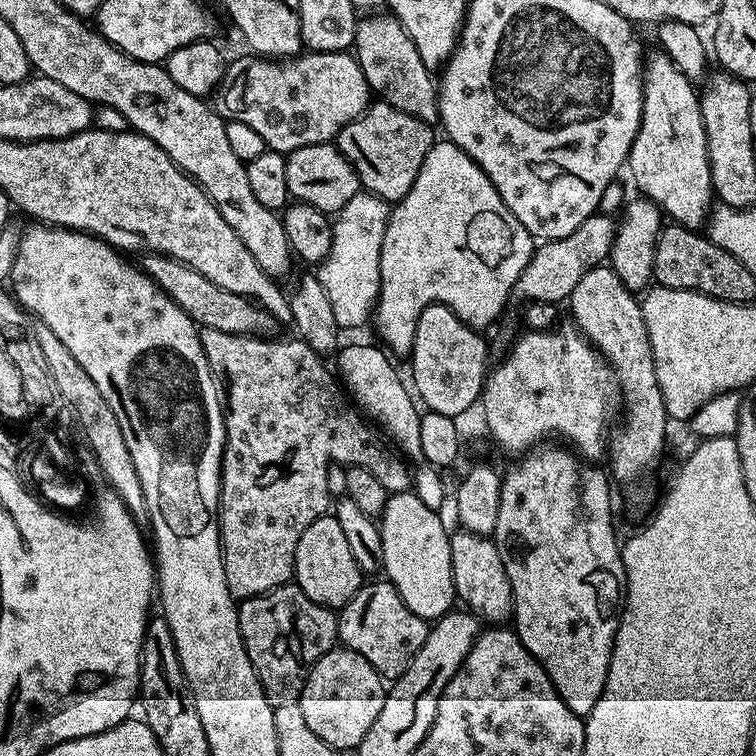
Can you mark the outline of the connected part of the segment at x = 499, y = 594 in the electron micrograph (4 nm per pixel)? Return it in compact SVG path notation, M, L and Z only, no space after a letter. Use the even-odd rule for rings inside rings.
M453 531L450 536L450 562L459 603L485 625L507 625L513 619L512 587L510 578L506 578L506 566L502 566L502 554L498 554L495 543L473 532Z

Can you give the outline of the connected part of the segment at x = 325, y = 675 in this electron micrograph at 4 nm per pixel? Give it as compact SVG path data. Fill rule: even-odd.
M337 646L327 652L310 670L299 698L300 709L306 723L322 742L337 750L354 750L366 738L370 726L374 726L374 718L382 711L386 695L386 681L379 676L362 658L362 654L354 654L354 650Z

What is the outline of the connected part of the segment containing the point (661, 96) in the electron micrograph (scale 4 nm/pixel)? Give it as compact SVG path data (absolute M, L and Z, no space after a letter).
M661 50L649 56L647 53L642 71L642 118L628 155L627 171L632 171L633 182L644 191L641 193L654 201L669 221L699 229L707 221L709 209L714 204L700 97L694 84Z

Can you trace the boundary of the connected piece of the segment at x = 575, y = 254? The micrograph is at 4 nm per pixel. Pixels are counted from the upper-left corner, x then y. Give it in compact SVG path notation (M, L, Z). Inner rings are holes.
M597 214L586 218L586 222L582 222L574 234L541 243L533 251L526 270L522 270L514 289L515 295L521 296L524 302L553 306L559 305L559 300L560 303L567 301L574 286L578 286L578 278L582 278L586 270L601 267L609 259L615 233L616 220L608 214Z

